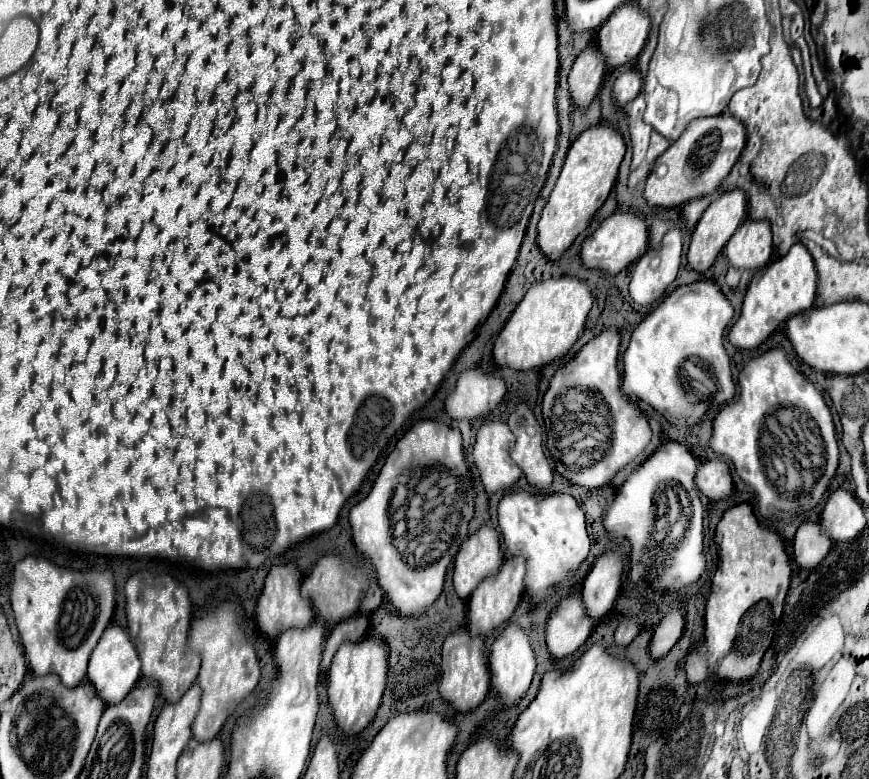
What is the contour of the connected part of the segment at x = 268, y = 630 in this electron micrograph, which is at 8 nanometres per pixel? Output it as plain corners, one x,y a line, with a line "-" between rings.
295,563
275,565
269,569
263,593
257,601
255,615
257,615
257,623
259,623
261,631
265,635
269,635
271,639
279,637
285,629
289,629
289,625
307,625
309,621
315,619
315,611
313,611
311,601
301,595
301,573
295,567

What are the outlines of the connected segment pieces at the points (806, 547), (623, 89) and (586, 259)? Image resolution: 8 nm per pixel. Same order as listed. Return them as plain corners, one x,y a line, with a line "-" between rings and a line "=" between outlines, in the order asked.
803,523
793,539
793,557
801,567
819,565
831,549
831,539
823,533
819,523
=
627,69
617,77
615,87
613,87
613,95
619,105
625,105
627,101
633,101
641,93
641,87
643,87
641,73
637,69
=
615,211
613,215
605,217
599,223
599,227
591,233
591,237
587,237
583,241
581,259
591,269
603,269
603,271
615,275
621,269
625,269
627,265
631,265
633,261
637,261
637,257
641,253
645,253
647,247
649,247
649,229
647,229
647,223
641,217
633,215
633,213

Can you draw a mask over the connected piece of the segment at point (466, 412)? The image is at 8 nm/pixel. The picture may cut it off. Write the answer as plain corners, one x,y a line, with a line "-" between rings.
481,367
465,369
453,393
445,399
445,409
453,419
475,419
495,409
505,395
505,381
501,377
489,377

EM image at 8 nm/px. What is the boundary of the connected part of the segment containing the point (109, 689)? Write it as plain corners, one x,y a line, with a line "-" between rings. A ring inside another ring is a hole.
111,623
105,629
101,641
97,643
97,647
93,649
93,655
89,659
87,677
89,677
89,681
93,681
93,685
97,685
97,693
101,693
101,697
105,697
105,703
109,703
109,705
115,705
117,701
121,701
125,697
125,693
129,693
129,689
141,677
141,661
137,657
133,643
129,641
127,631
121,625

